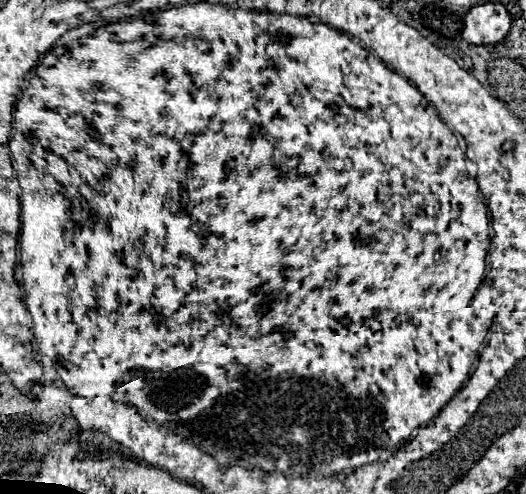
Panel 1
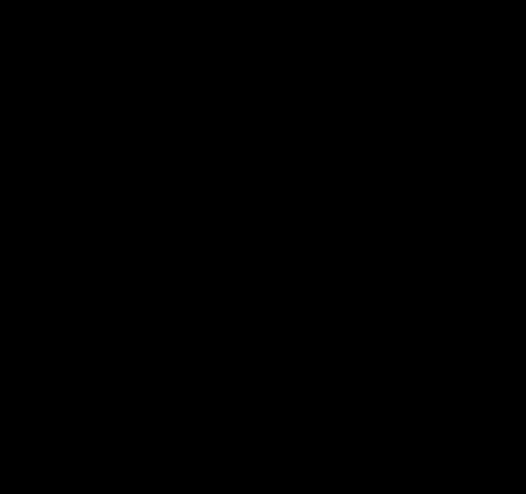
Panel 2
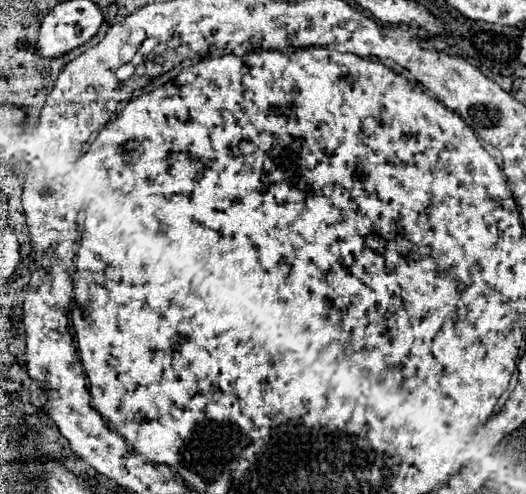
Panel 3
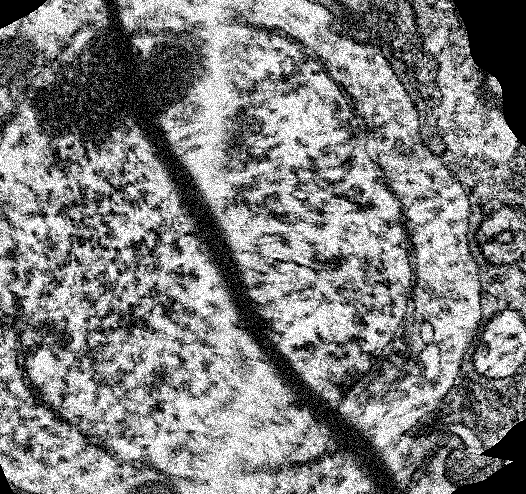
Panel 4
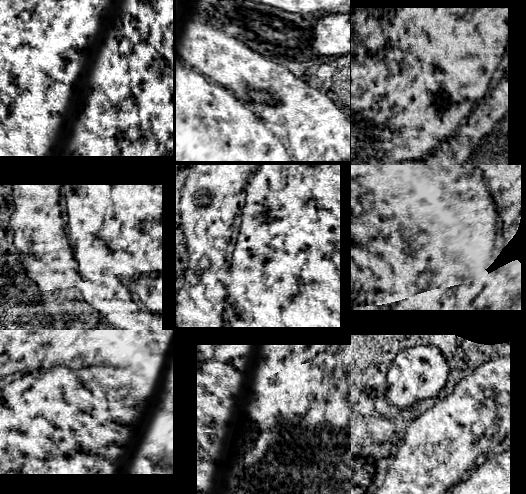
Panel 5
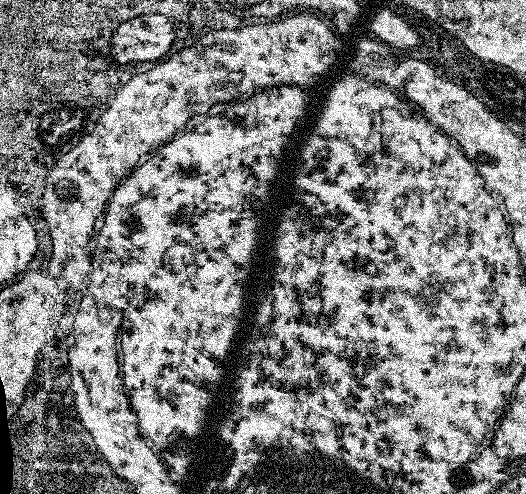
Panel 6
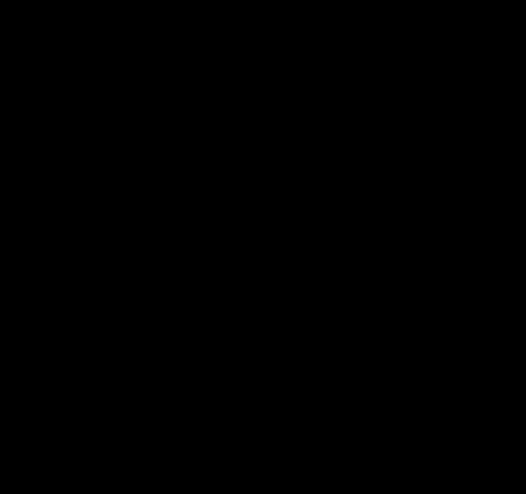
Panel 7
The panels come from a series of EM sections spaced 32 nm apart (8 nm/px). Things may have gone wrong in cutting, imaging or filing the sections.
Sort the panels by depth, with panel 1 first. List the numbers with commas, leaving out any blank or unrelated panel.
1, 6, 5, 3, 4

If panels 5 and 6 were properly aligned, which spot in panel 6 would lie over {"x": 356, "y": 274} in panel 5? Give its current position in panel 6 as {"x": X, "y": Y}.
{"x": 365, "y": 328}

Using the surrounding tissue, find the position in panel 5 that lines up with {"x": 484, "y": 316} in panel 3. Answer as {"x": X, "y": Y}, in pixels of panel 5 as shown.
{"x": 486, "y": 292}

